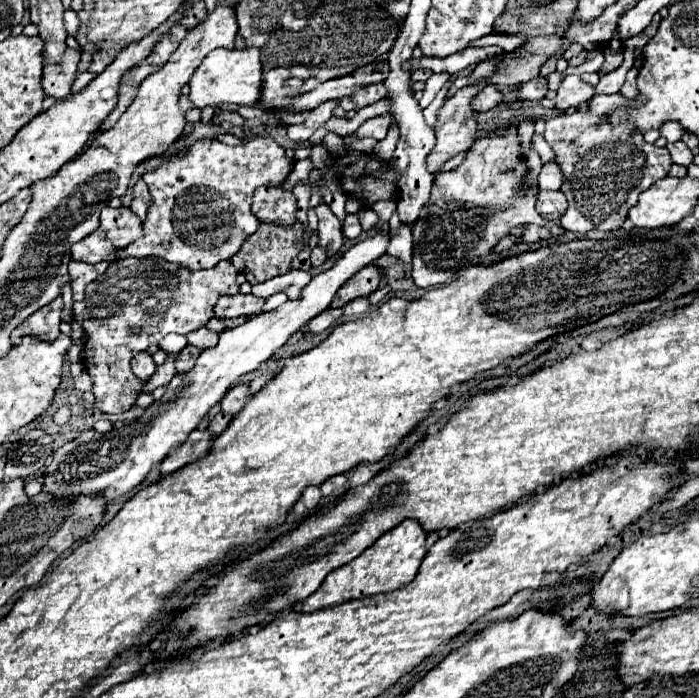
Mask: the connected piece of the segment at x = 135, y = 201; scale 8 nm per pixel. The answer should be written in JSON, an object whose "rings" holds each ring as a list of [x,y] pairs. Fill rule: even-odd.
{"rings":[[[139,179],[135,185],[133,185],[133,199],[131,199],[131,205],[129,209],[143,221],[145,215],[147,215],[147,207],[149,207],[149,189],[145,185],[143,179]]]}

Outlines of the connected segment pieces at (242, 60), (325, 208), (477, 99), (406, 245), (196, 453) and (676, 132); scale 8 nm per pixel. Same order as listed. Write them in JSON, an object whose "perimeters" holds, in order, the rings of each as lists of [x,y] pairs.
{"perimeters":[[[[215,49],[197,67],[189,81],[187,99],[203,109],[207,105],[255,105],[261,85],[259,49]]],[[[319,203],[315,207],[315,213],[319,217],[319,245],[327,249],[327,255],[333,255],[339,251],[343,245],[343,235],[341,235],[341,221],[335,217],[331,207],[327,203]]],[[[487,85],[487,87],[483,87],[483,89],[473,97],[471,107],[473,107],[475,111],[489,111],[489,109],[493,109],[493,107],[499,105],[499,103],[501,103],[501,93],[499,93],[493,85]]],[[[395,211],[389,219],[389,229],[391,229],[391,243],[387,253],[393,257],[403,259],[405,263],[411,261],[411,253],[413,253],[413,239],[411,239],[411,227],[409,225],[401,225],[398,212]]],[[[199,429],[191,431],[187,441],[179,449],[175,449],[175,453],[171,453],[171,457],[167,457],[167,461],[163,461],[161,477],[171,475],[173,471],[181,469],[187,463],[193,463],[203,453],[207,453],[207,449],[211,447],[211,439],[213,439],[213,435],[209,431],[199,431]]],[[[667,123],[663,129],[661,129],[661,135],[667,139],[667,141],[679,141],[681,135],[683,135],[683,129],[679,123]]]]}

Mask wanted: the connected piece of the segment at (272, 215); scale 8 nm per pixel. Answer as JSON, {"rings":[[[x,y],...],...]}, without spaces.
{"rings":[[[263,185],[253,195],[251,211],[263,223],[281,223],[289,225],[295,221],[295,199],[291,191],[283,191],[283,187]]]}

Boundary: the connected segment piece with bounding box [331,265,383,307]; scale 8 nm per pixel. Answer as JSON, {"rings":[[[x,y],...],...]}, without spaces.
{"rings":[[[367,265],[367,269],[361,269],[359,273],[355,273],[355,277],[351,277],[347,281],[347,285],[343,285],[343,289],[339,289],[339,293],[335,295],[335,301],[331,305],[341,307],[343,303],[349,303],[351,299],[367,297],[369,293],[379,289],[381,283],[383,283],[381,269],[377,265]]]}

